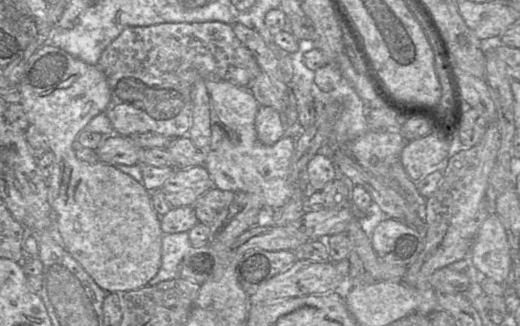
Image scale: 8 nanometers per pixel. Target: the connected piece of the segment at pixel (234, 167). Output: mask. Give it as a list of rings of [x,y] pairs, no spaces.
[[[199,78],[193,84],[193,122],[186,136],[203,153],[204,167],[214,187],[256,195],[264,209],[277,209],[292,198],[301,184],[289,182],[295,139],[285,135],[273,145],[263,144],[255,127],[259,107],[247,88],[217,78]]]

